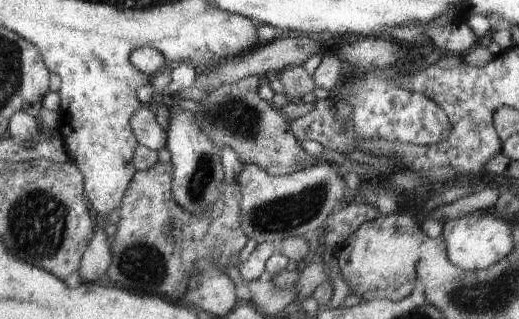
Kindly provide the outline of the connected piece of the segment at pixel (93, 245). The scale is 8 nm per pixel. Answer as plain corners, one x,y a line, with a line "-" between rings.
94,229
93,239
84,251
80,261
79,275
83,281
95,283
107,279
112,260
109,237
101,229

